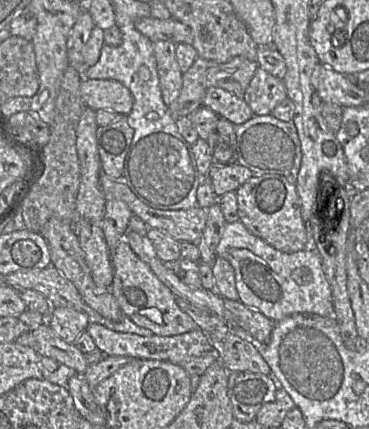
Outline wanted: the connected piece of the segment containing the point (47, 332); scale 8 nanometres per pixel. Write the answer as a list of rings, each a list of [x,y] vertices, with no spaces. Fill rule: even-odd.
[[[48,323],[33,330],[32,335],[37,341],[37,353],[40,357],[49,357],[73,368],[78,375],[85,373],[88,363],[84,354],[74,344],[63,341]]]

